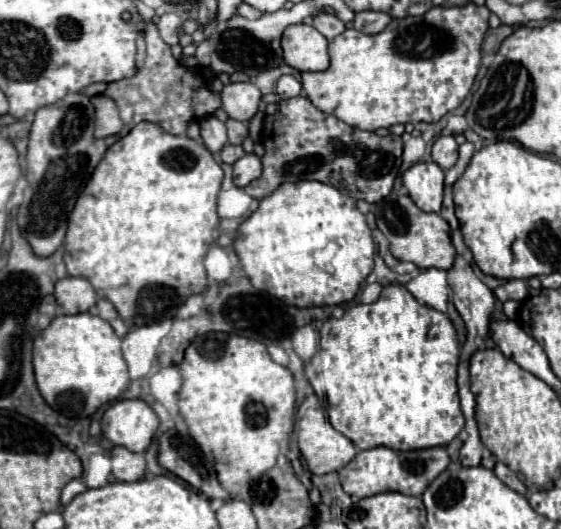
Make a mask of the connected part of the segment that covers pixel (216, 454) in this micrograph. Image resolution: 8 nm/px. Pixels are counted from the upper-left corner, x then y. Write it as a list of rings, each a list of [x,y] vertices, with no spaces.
[[[207,333],[191,341],[185,359],[179,365],[183,387],[179,391],[179,413],[189,427],[189,435],[201,447],[203,455],[215,463],[219,483],[235,497],[237,481],[259,479],[279,457],[281,443],[289,441],[295,415],[295,385],[287,367],[277,365],[261,341],[229,333]]]

